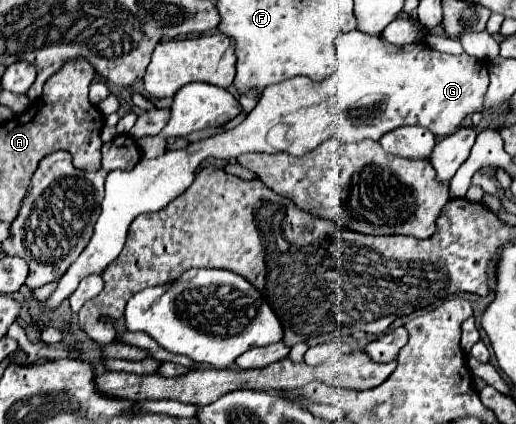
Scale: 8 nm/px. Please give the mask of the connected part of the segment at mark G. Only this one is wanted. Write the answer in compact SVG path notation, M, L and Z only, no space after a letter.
M358 30L342 34L336 40L334 72L326 80L312 82L296 76L280 84L272 84L264 90L254 110L236 128L192 142L182 150L164 152L152 160L142 158L132 170L110 172L106 178L102 212L94 224L92 240L58 280L56 290L42 304L42 312L56 310L66 298L70 298L82 278L102 274L124 248L130 222L138 214L162 210L168 202L178 198L184 188L188 190L202 160L230 160L246 152L276 152L276 148L266 140L270 128L276 124L286 124L290 128L290 146L286 152L292 156L304 156L332 136L338 136L344 142L358 142L364 138L378 140L386 132L400 126L424 126L436 138L444 138L456 132L466 116L484 112L488 82L488 64L468 54L442 54L428 48L424 42L394 46L382 36L368 36Z

